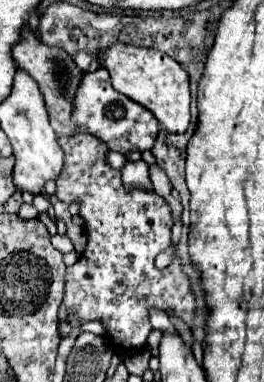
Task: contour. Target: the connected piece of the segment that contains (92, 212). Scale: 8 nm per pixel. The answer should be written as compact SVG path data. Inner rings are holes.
M76 134L76 136L60 136L58 138L64 150L64 176L56 180L56 198L70 204L74 200L80 202L80 216L84 218L86 230L86 250L78 258L78 262L66 268L66 288L64 300L60 304L58 316L60 320L68 320L72 326L80 326L90 320L100 320L104 326L104 338L110 340L120 352L140 350L146 344L146 338L152 330L150 324L150 308L158 308L164 312L174 312L184 324L192 326L196 318L196 300L192 294L192 284L186 272L182 270L180 258L174 254L172 264L164 270L154 266L154 260L160 252L172 246L172 212L170 206L156 194L146 190L126 190L120 180L120 172L114 170L106 162L108 146L90 134Z

